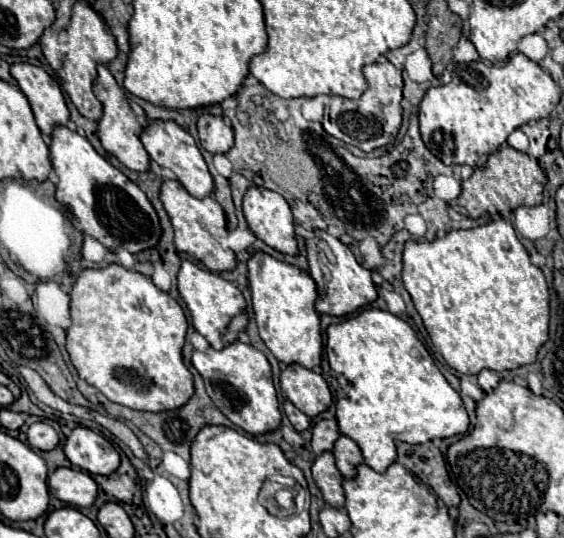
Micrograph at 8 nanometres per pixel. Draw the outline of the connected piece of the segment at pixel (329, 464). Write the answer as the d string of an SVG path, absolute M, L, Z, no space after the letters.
M330 451L322 453L314 465L312 465L312 475L324 495L324 501L330 505L330 507L336 507L336 509L342 509L344 503L346 503L346 497L344 497L344 487L342 487L342 481L344 477L340 475L340 471L336 469L336 463L334 463L334 455Z

